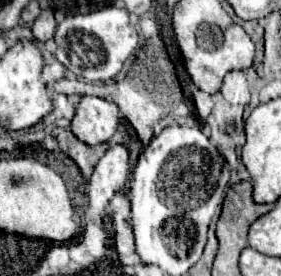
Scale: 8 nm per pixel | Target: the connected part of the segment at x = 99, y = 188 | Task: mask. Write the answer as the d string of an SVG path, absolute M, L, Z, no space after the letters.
M121 144L111 146L95 166L95 172L88 182L89 210L88 219L103 226L106 207L111 196L125 186L129 178L129 154Z

